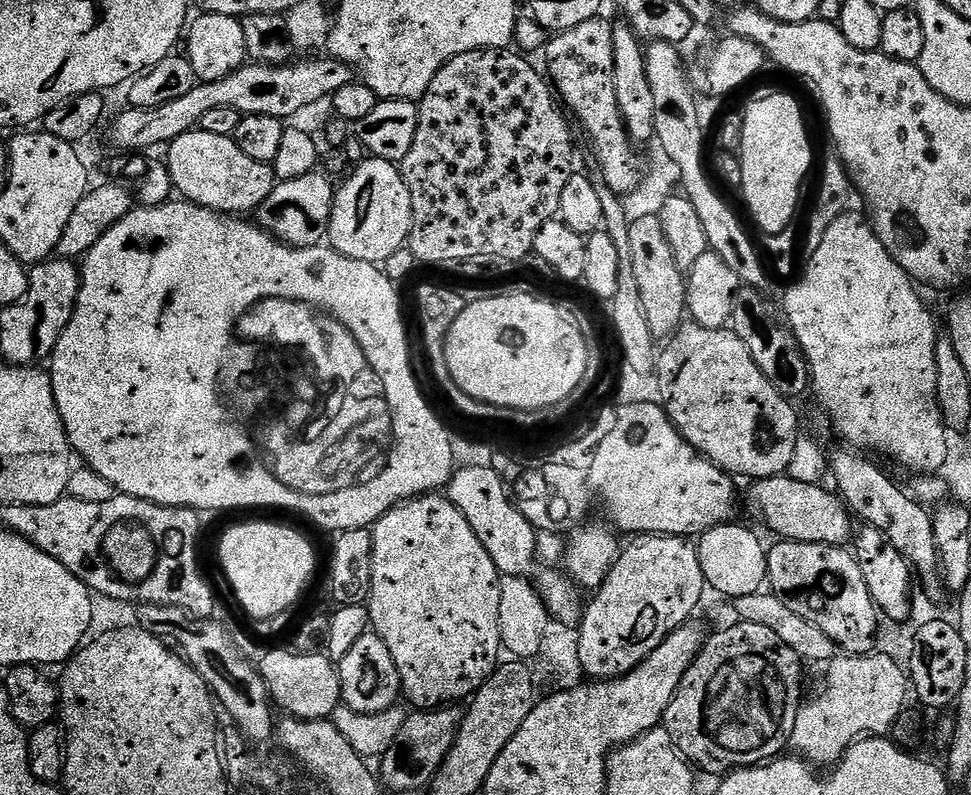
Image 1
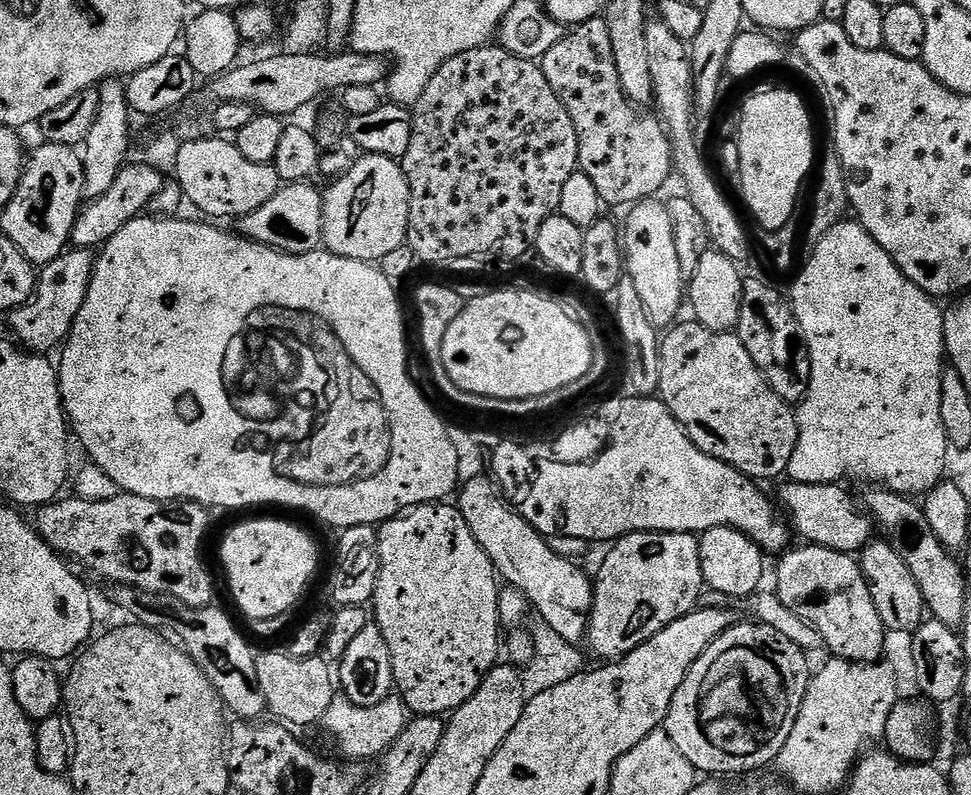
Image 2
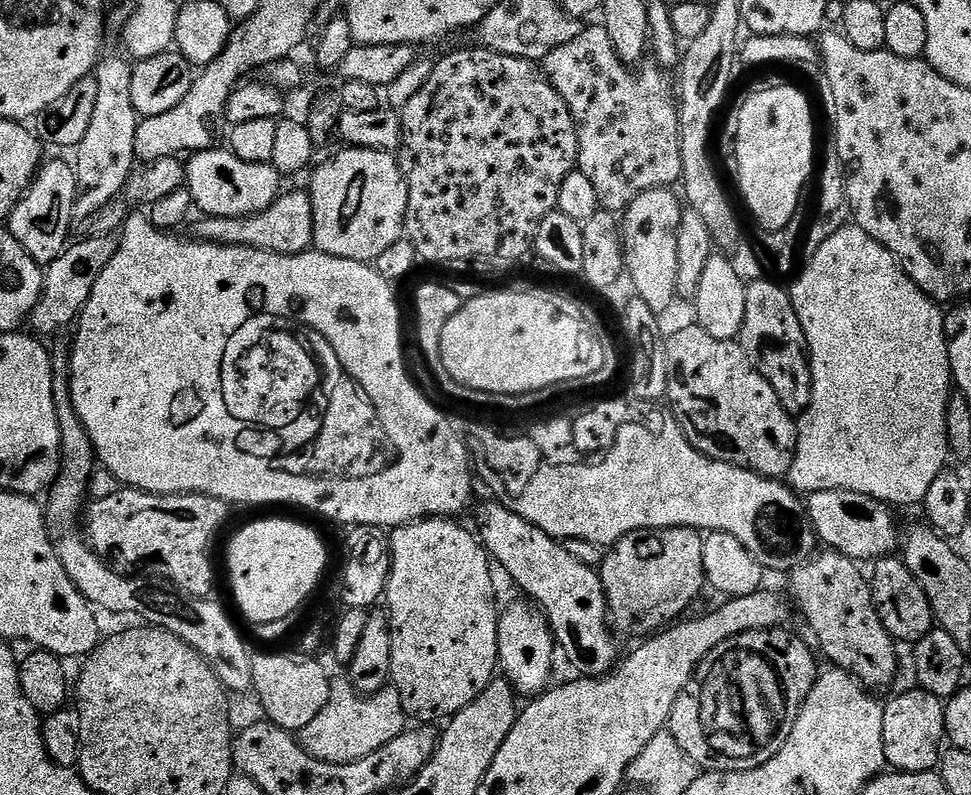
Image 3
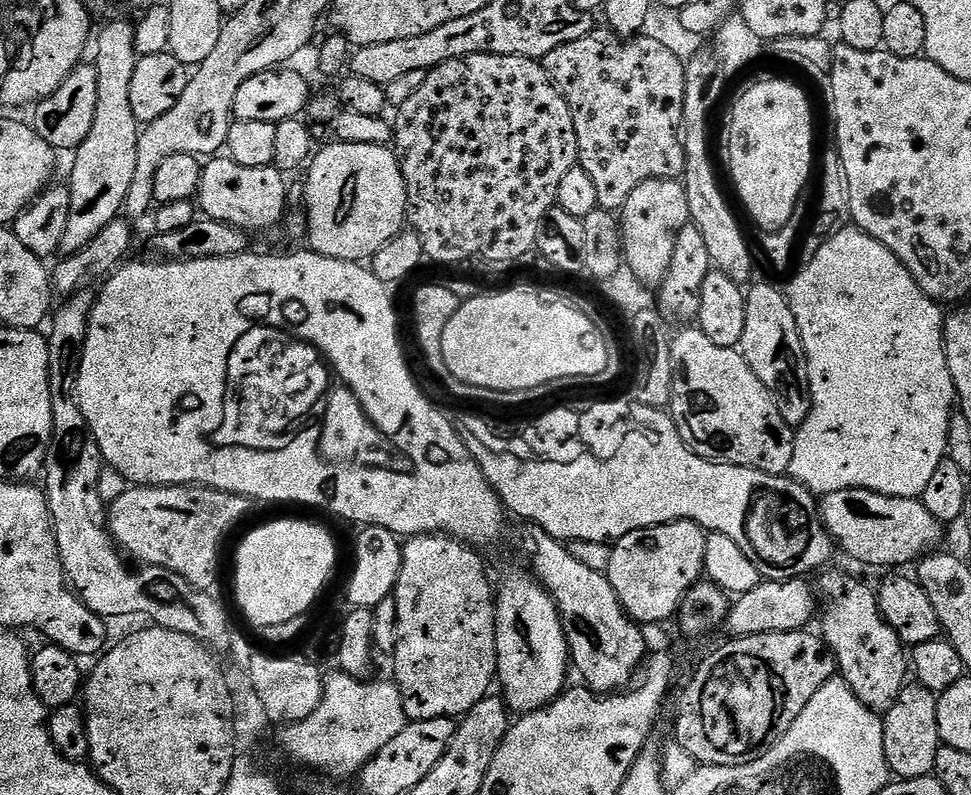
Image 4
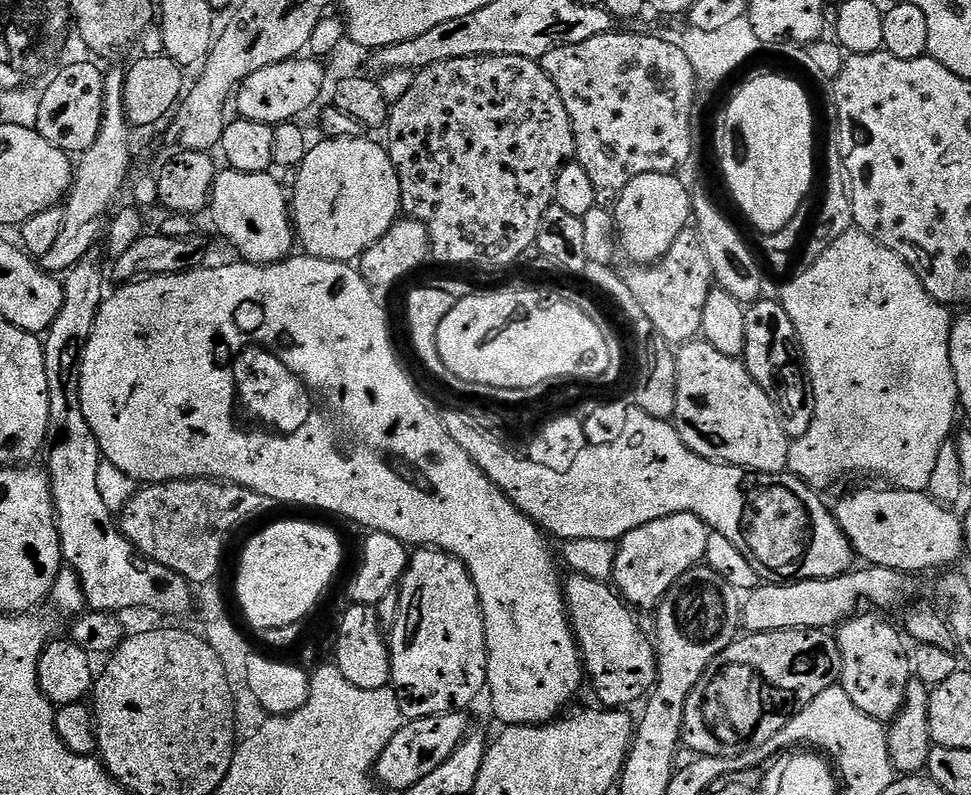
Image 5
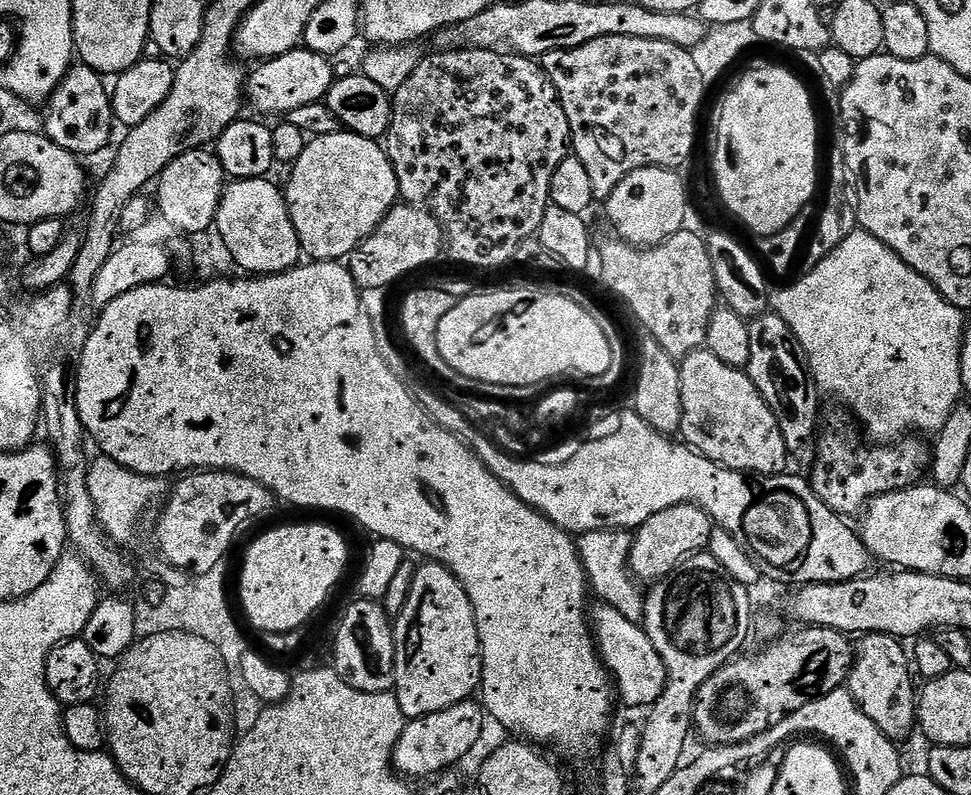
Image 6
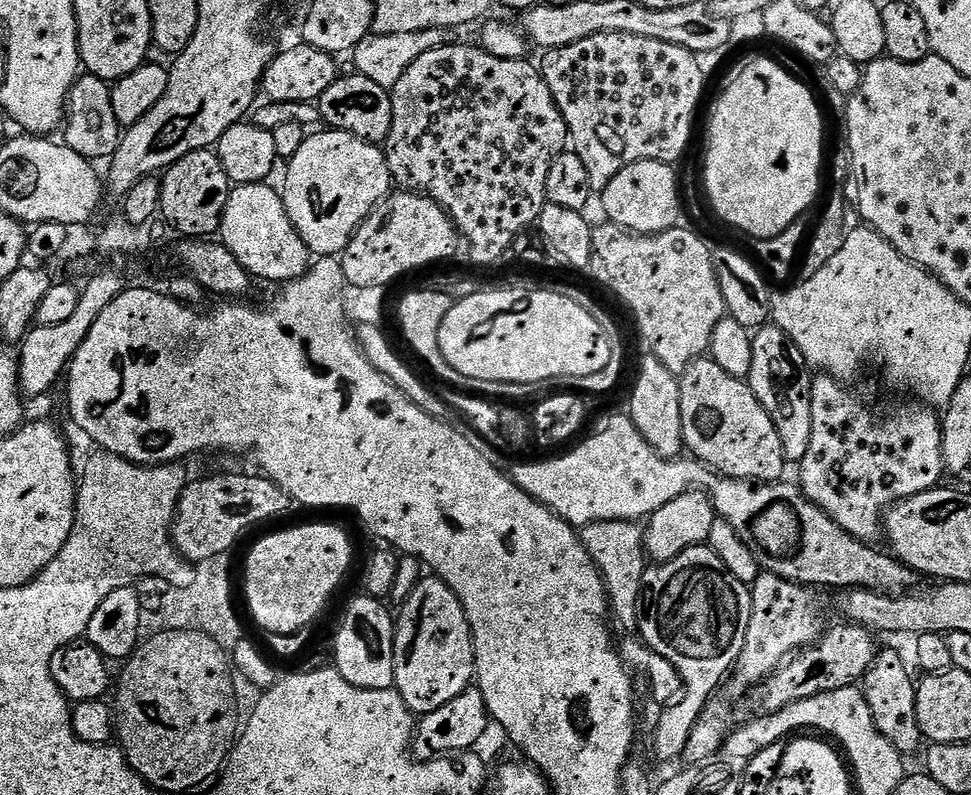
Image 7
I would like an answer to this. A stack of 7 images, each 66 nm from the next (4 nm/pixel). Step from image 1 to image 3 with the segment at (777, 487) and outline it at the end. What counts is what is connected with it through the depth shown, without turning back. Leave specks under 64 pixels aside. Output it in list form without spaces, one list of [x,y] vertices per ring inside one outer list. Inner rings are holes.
[[[822,490],[807,497],[806,507],[817,541],[854,561],[875,562],[895,553],[901,543],[901,533],[896,533],[896,520],[892,517],[893,509],[866,494],[854,494],[850,490]]]

